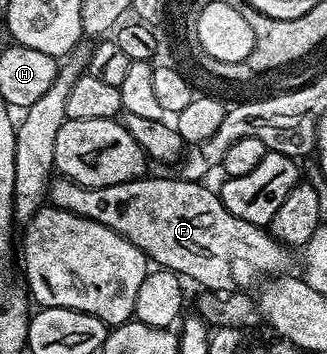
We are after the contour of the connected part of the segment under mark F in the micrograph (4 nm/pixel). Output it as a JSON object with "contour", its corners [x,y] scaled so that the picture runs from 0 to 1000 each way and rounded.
{"contour":[[[177,494],[153,514],[147,568],[168,590],[220,596],[257,619],[318,630],[355,664],[391,675],[474,751],[523,760],[572,797],[596,794],[621,819],[664,822],[688,833],[761,819],[774,794],[835,788],[872,774],[887,749],[890,706],[859,692],[804,638],[758,630],[758,619],[722,619],[697,585],[685,585],[676,554],[618,523],[615,511],[569,511],[547,494],[529,500],[425,500],[391,517],[343,517],[343,528],[257,528]]]}

